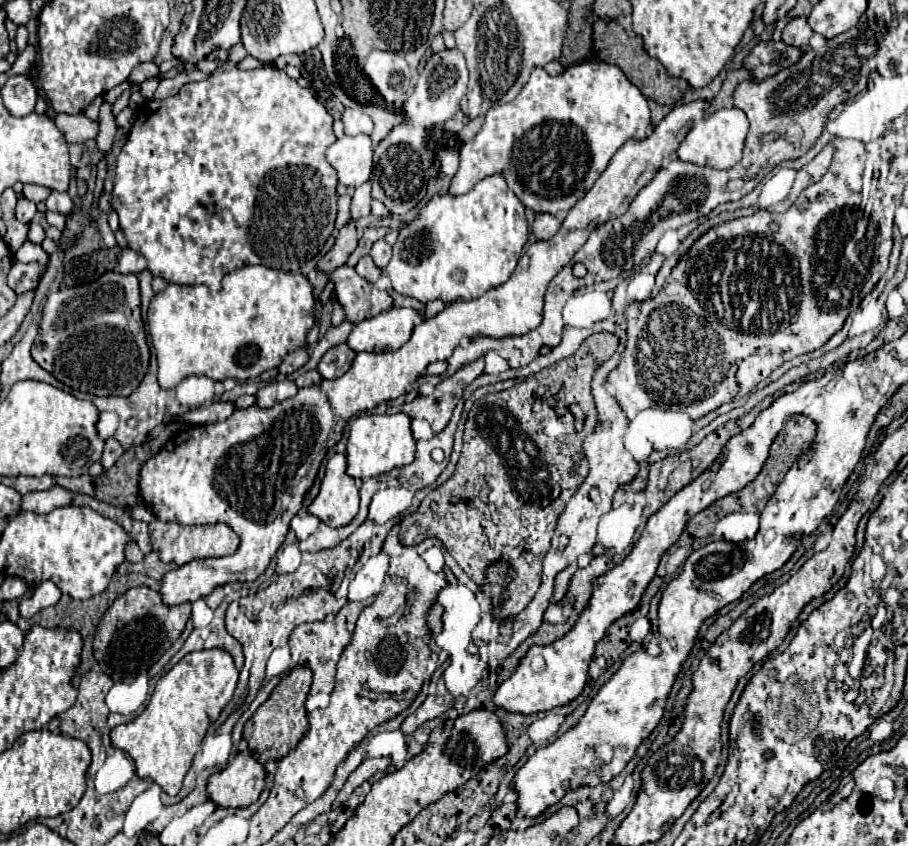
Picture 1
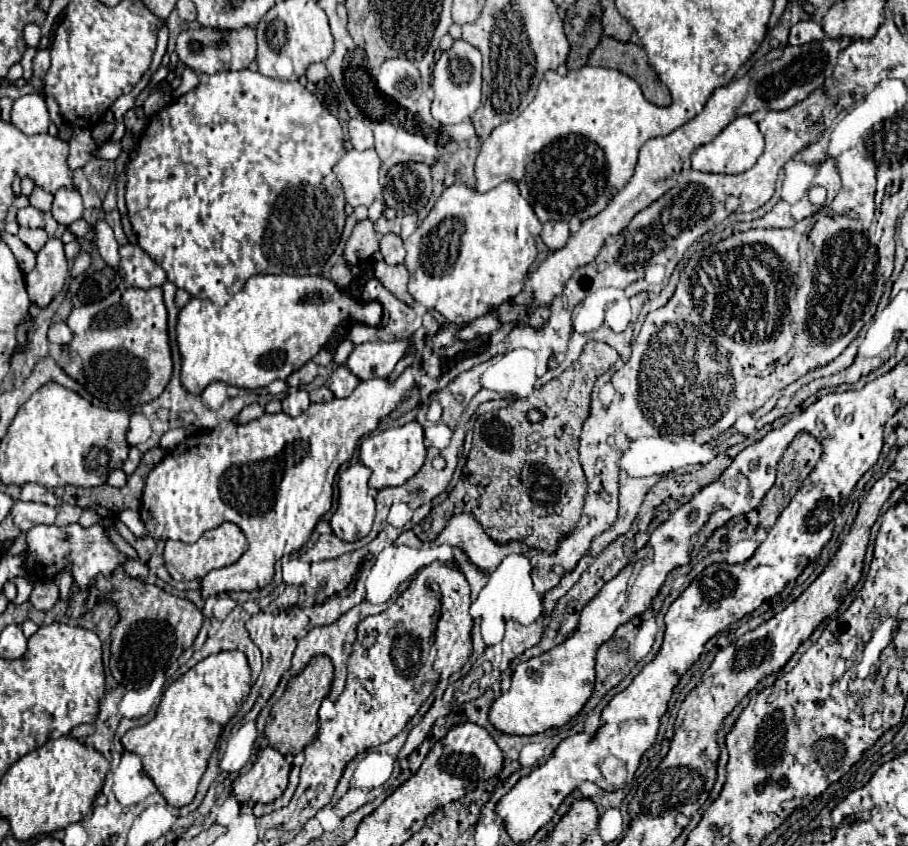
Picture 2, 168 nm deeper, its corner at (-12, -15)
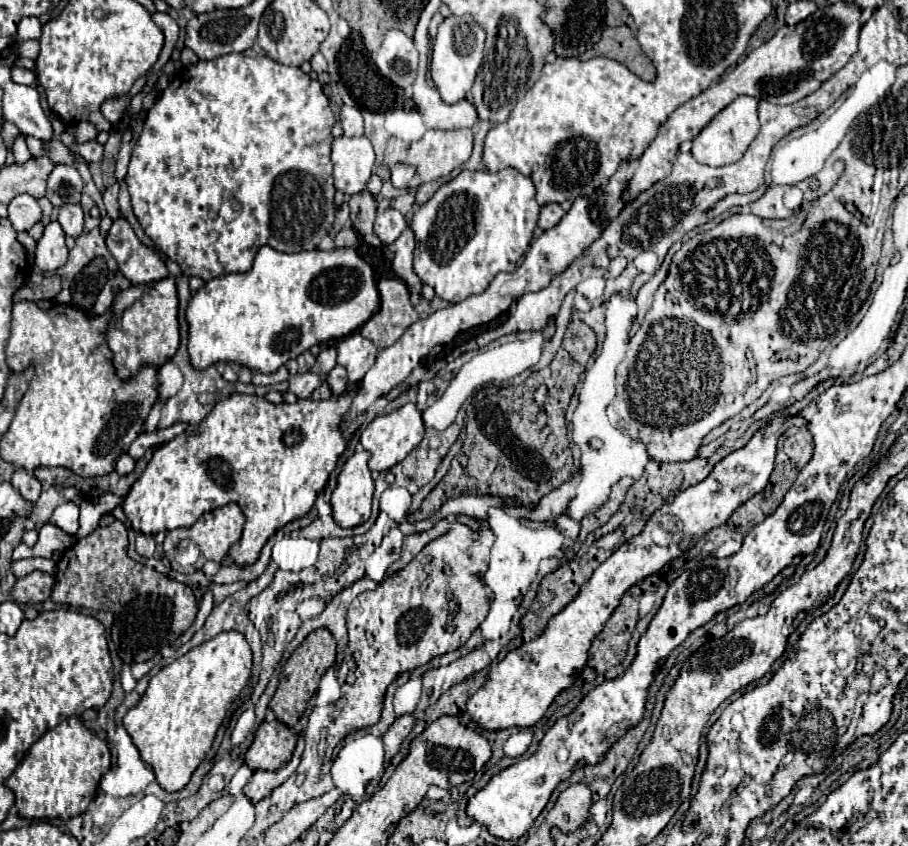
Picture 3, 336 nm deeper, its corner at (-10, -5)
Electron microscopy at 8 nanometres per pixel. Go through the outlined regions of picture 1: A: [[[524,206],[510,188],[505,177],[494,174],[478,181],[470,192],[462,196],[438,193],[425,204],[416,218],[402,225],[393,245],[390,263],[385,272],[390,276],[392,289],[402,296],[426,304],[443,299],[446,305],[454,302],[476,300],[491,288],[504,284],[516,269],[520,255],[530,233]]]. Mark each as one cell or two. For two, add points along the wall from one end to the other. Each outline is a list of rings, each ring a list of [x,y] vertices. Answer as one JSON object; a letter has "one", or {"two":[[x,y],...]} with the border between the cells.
{"A":"one"}

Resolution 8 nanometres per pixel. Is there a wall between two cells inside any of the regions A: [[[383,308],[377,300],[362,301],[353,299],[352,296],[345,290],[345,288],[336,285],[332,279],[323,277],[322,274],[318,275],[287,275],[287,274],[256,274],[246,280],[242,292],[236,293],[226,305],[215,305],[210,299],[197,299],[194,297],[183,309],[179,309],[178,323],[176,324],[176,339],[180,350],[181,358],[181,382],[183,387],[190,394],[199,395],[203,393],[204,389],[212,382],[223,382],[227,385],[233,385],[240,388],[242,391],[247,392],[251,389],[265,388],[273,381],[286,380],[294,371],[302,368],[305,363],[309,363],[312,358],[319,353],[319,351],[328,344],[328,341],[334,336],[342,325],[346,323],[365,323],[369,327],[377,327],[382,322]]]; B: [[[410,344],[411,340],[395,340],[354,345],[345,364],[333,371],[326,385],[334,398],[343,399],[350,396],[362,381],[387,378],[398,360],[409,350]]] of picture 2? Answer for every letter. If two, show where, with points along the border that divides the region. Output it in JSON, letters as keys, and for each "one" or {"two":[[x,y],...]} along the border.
{"A":"one","B":{"two":[[345,363],[345,366],[361,381]]}}

